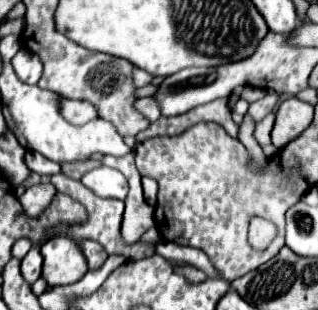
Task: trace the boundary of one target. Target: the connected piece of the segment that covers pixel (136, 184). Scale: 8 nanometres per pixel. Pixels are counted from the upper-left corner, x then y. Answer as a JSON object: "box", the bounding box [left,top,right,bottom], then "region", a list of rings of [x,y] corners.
{"box":[101,152,155,244],"region":[[[129,152],[127,156],[121,156],[121,158],[103,156],[101,164],[109,166],[109,168],[117,168],[119,172],[125,174],[125,178],[128,180],[130,190],[124,200],[125,210],[121,223],[121,236],[123,236],[125,244],[135,244],[143,236],[143,232],[147,232],[151,226],[155,226],[155,218],[153,218],[153,208],[145,204],[141,176],[135,168],[133,152]]]}

